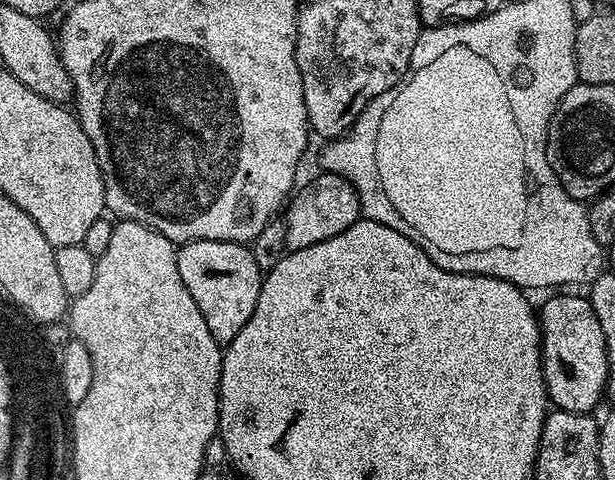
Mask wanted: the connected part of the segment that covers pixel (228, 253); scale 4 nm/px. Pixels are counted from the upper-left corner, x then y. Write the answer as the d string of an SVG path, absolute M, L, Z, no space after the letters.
M216 239L187 241L178 249L178 266L180 279L184 279L188 295L192 295L196 307L200 307L200 315L204 315L208 331L212 331L212 339L216 339L220 346L230 345L232 339L244 331L244 323L252 319L256 299L260 299L264 274L260 267L256 267L250 245Z

